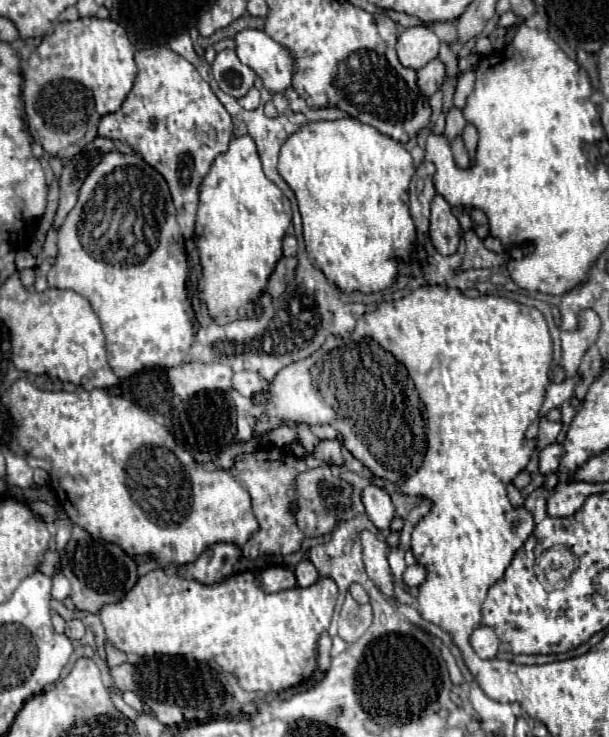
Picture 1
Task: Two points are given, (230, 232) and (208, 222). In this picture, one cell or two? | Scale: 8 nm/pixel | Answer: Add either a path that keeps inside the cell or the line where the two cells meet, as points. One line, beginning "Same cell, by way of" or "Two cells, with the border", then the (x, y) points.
Same cell, by way of (219, 225)

